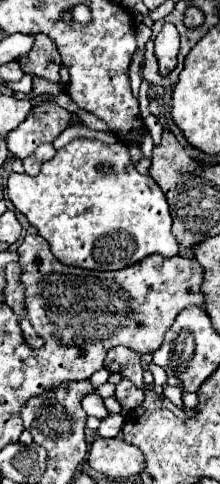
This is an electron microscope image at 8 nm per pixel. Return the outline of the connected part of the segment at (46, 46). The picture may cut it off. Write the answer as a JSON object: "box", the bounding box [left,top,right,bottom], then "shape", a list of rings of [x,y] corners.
{"box":[18,34,62,84],"shape":[[[38,34],[34,48],[18,60],[22,64],[22,70],[32,76],[44,76],[52,82],[60,84],[58,70],[62,68],[62,60],[58,54],[58,48],[46,34]]]}

